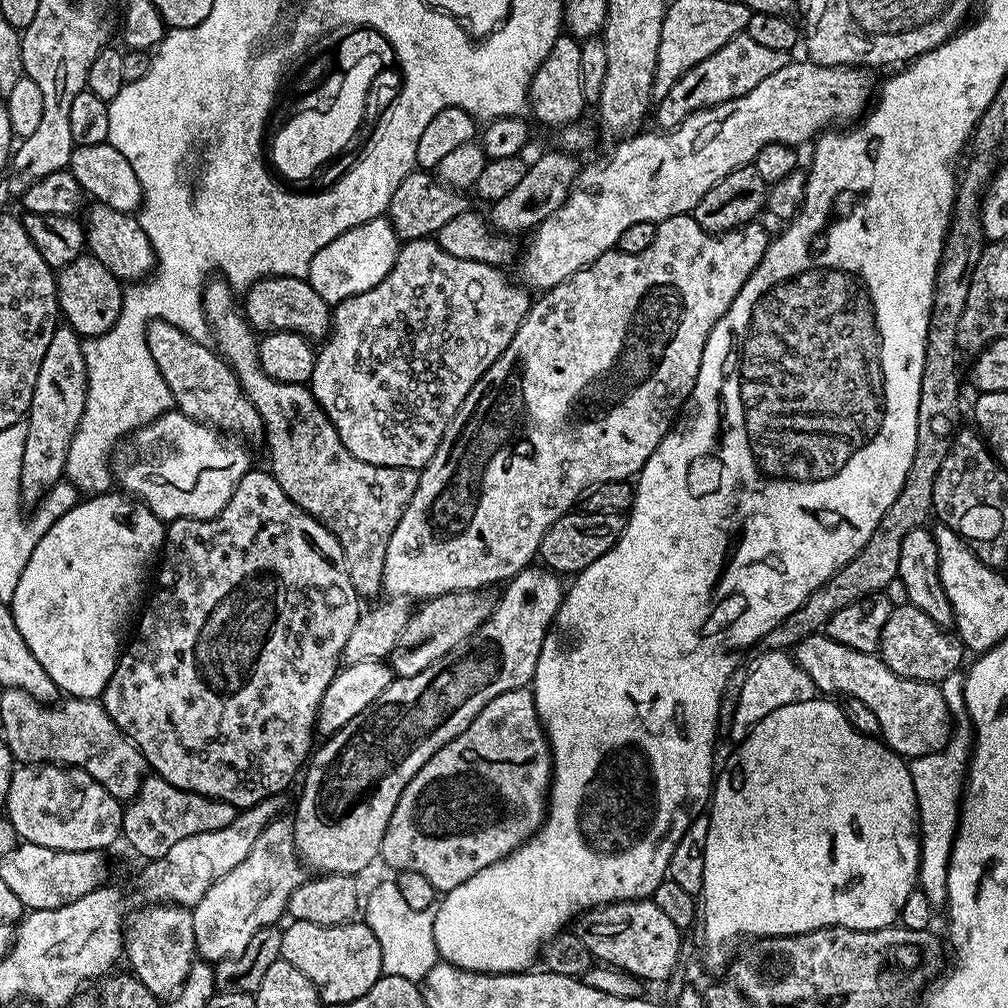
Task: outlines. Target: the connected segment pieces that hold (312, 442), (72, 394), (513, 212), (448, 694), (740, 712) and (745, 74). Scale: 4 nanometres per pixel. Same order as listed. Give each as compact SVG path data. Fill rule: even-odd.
M209 279L202 293L204 318L208 321L211 339L213 341L216 339L215 351L232 365L240 389L248 395L254 410L258 410L262 418L264 440L266 445L268 444L268 460L272 463L270 465L272 476L298 507L309 512L315 520L336 533L342 546L342 554L346 554L346 570L350 570L350 582L354 582L354 590L357 594L362 598L381 595L384 587L382 574L386 566L386 546L390 546L390 534L394 534L404 513L404 507L408 505L418 486L420 472L414 468L387 468L354 458L354 454L350 454L350 450L342 446L342 438L338 438L338 430L334 430L330 418L321 410L308 384L278 382L262 370L258 358L257 333L244 319L237 297L235 300L232 295L234 289L227 280Z
M58 326L50 346L46 346L46 358L38 370L38 382L34 382L34 394L24 429L26 442L22 450L22 470L20 471L20 498L25 505L36 504L44 496L47 488L52 488L65 475L64 467L70 442L80 425L86 404L88 375L84 361L84 345L73 328Z
M563 150L545 151L542 158L534 165L528 166L526 175L518 181L518 186L506 194L506 198L498 198L492 205L490 223L497 233L513 234L512 232L531 233L543 220L550 218L562 202L570 194L570 190L576 185L578 167L577 157Z
M543 566L523 568L518 575L513 576L511 580L503 585L502 591L504 593L499 593L495 610L492 611L486 622L482 622L482 626L478 626L478 630L474 634L470 634L470 638L466 638L461 644L454 646L450 650L450 654L438 658L438 662L426 666L426 670L422 670L413 676L402 676L393 679L392 684L386 686L386 690L382 690L379 698L370 706L366 706L366 710L362 710L362 714L358 714L358 718L350 718L350 722L346 722L346 726L342 726L342 730L338 730L333 736L327 737L323 741L324 745L321 748L319 745L311 753L306 764L306 771L303 773L303 776L305 775L304 789L300 792L300 801L296 804L296 816L294 815L296 851L300 853L301 861L309 869L311 869L310 867L320 868L316 870L324 874L334 872L360 874L363 868L370 867L372 859L375 861L379 857L382 838L386 834L386 826L390 826L390 814L394 814L394 806L398 806L398 798L402 798L402 790L406 790L410 778L414 778L414 774L418 774L418 770L422 770L422 766L426 766L426 762L430 762L430 758L434 758L434 754L438 750L442 750L442 746L446 746L446 742L450 742L455 736L462 734L462 730L466 730L466 726L470 726L470 722L474 722L476 715L494 698L498 698L498 694L506 694L506 690L531 685L532 675L538 666L538 654L542 650L542 642L556 619L556 611L559 610L561 602L564 601L566 588L563 583L560 585L560 580L561 577L557 573Z
M764 652L756 660L753 668L747 669L748 677L740 691L738 698L738 710L734 714L734 726L731 739L739 742L747 740L752 727L766 714L774 714L782 706L790 706L794 702L810 702L817 699L818 693L814 682L810 682L810 674L802 670L802 666L796 661L795 655L783 652Z
M746 34L736 36L722 50L714 50L710 58L702 58L698 66L686 70L674 86L670 86L667 94L659 97L654 104L654 120L656 116L655 127L660 130L676 128L686 118L693 116L695 112L701 112L704 108L713 108L727 100L742 98L742 94L750 94L754 86L759 86L770 74L782 70L790 62L789 53L782 50L770 50L754 38Z

